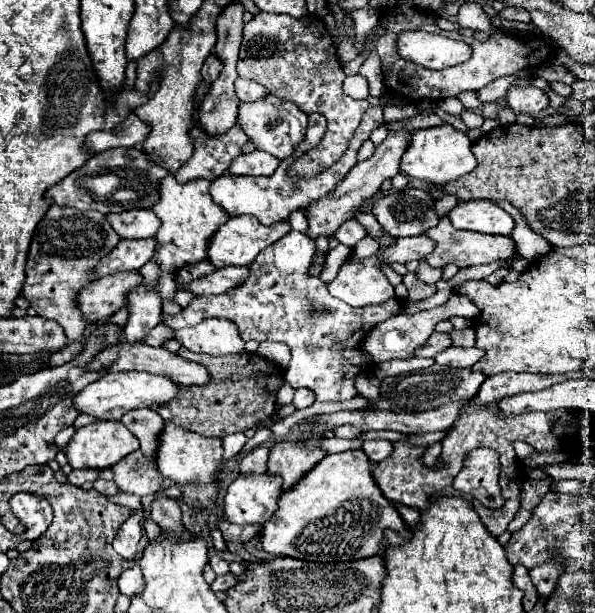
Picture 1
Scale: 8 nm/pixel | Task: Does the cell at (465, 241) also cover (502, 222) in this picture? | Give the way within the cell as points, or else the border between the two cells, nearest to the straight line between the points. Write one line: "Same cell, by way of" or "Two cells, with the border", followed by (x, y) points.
Two cells, with the border (448, 217), (453, 226), (461, 230), (496, 234), (502, 237), (511, 235)

